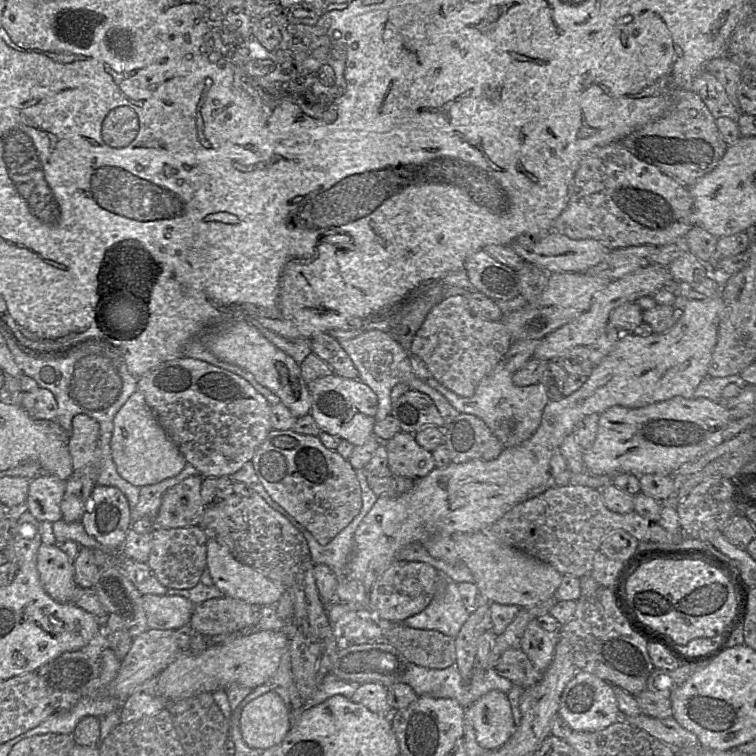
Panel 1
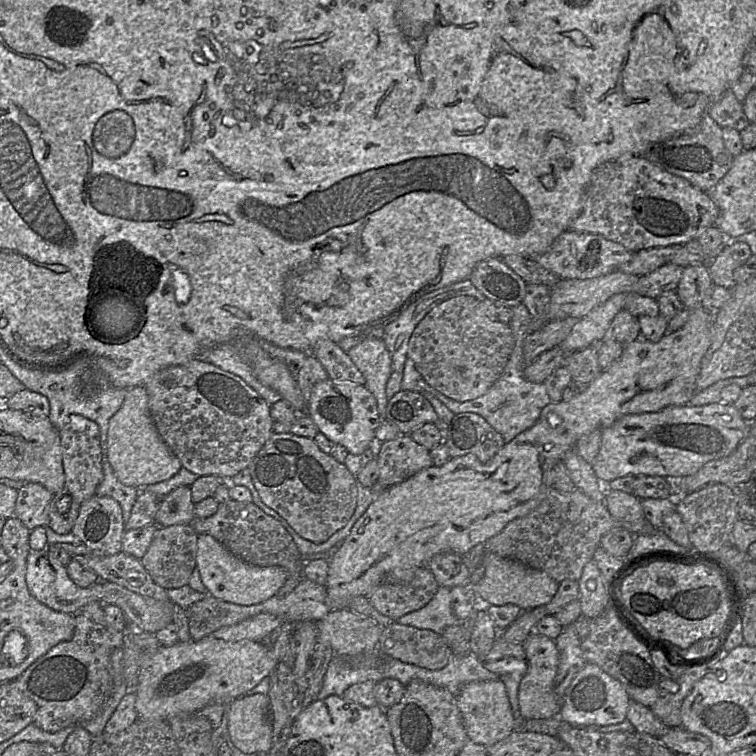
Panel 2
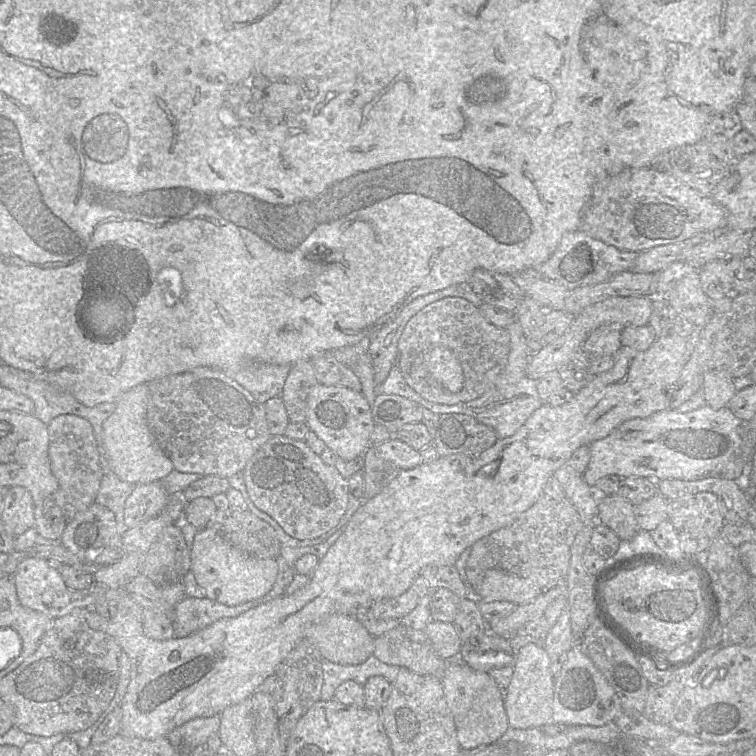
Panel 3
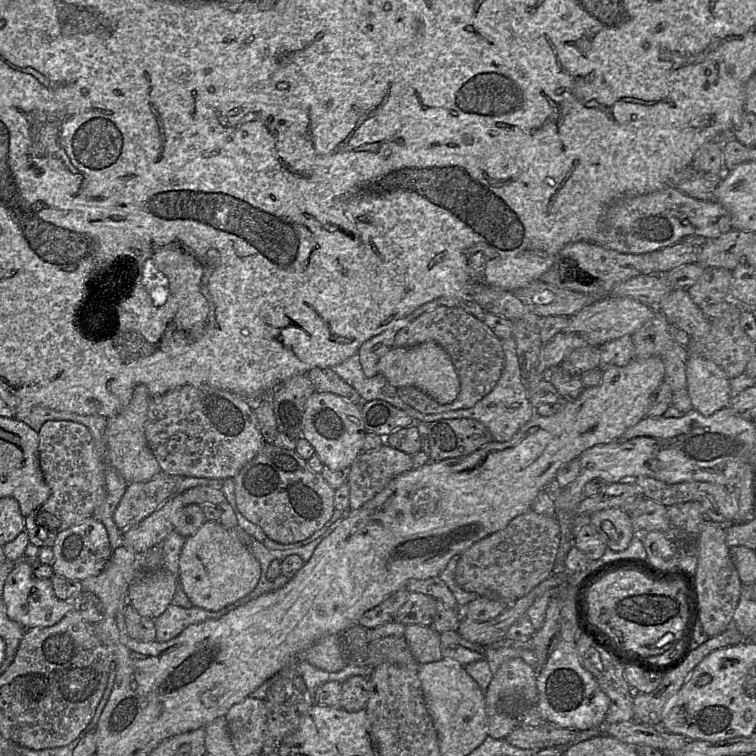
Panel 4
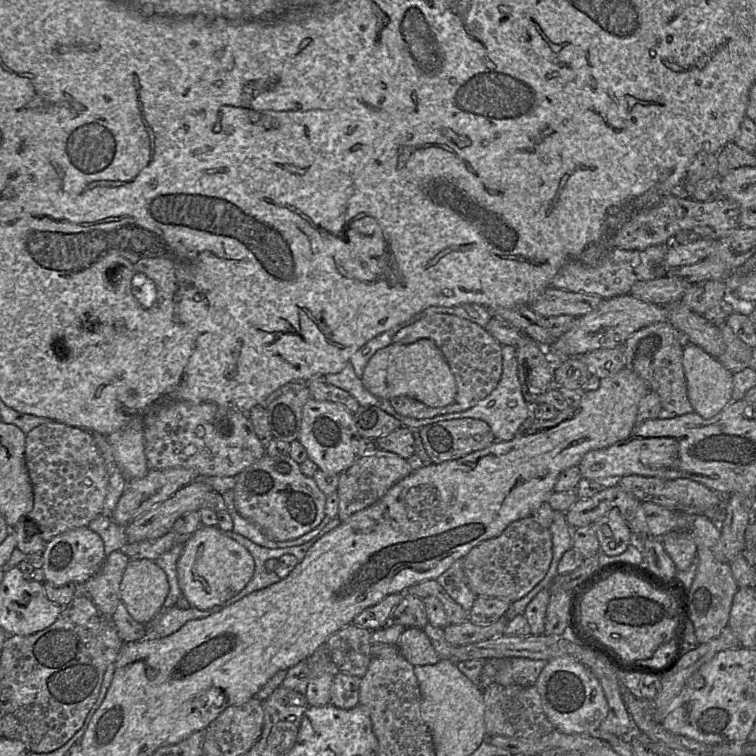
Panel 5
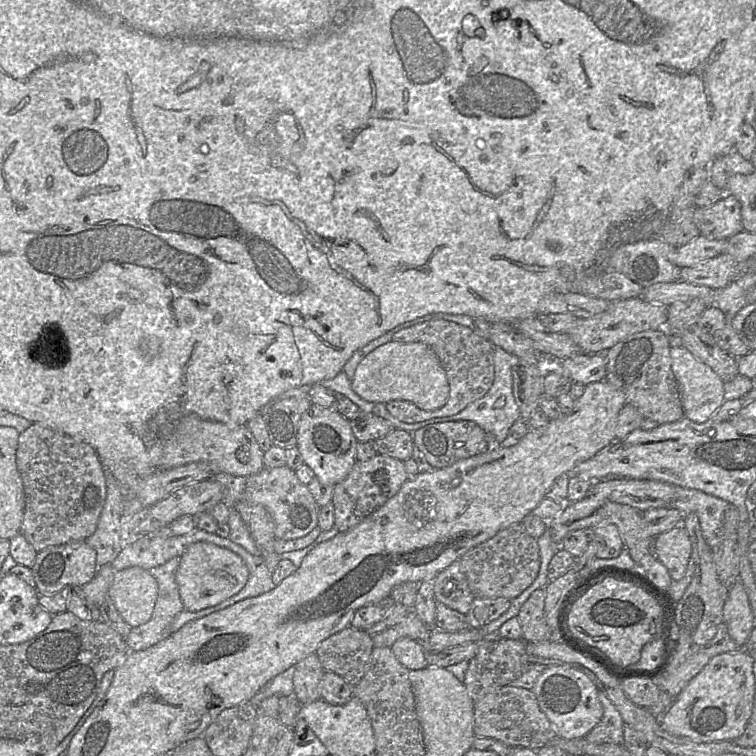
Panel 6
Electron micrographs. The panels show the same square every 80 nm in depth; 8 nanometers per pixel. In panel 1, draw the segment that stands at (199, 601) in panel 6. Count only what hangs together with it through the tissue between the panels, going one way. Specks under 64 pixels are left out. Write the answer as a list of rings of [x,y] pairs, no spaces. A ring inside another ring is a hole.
[[[215,539],[207,540],[207,566],[212,584],[214,584],[224,596],[245,601],[250,604],[269,605],[275,604],[285,591],[284,585],[275,580],[271,580],[255,568],[237,560],[227,546],[219,543]]]

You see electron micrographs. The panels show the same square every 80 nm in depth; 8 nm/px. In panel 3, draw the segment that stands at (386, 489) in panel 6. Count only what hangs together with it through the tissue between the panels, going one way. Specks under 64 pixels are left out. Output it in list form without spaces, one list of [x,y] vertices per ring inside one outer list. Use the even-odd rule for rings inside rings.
[[[394,437],[378,445],[369,446],[361,459],[364,472],[361,501],[380,493],[401,472],[422,464],[419,451]]]

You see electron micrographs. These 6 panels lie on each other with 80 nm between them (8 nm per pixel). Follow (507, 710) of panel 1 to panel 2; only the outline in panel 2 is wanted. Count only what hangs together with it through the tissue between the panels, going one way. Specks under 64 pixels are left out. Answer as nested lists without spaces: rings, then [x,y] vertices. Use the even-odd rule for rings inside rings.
[[[501,680],[469,682],[455,697],[469,741],[492,745],[517,730],[517,720],[515,720],[506,687]]]

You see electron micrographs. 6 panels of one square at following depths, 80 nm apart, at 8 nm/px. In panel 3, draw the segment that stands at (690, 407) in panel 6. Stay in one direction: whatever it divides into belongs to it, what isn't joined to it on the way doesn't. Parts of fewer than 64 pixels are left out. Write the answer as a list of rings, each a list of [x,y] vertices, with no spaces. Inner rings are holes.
[[[724,371],[707,372],[700,389],[706,405],[714,410],[725,407],[737,392],[733,382],[734,379],[727,376]]]

